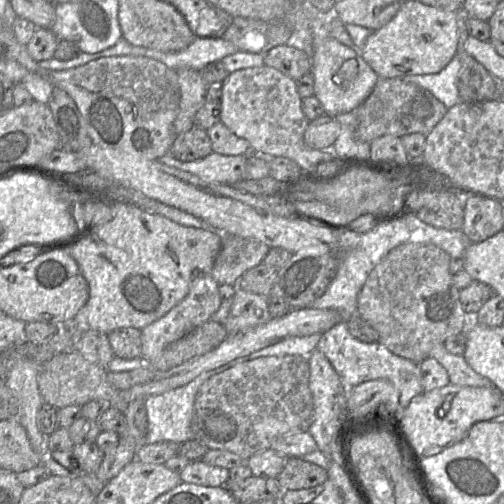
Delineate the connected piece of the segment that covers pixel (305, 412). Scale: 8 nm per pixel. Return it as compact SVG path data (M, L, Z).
M262 356L238 363L206 380L195 397L190 426L193 439L208 449L230 451L247 460L255 453L270 448L272 441L281 435L293 431L308 431L313 407L307 357Z

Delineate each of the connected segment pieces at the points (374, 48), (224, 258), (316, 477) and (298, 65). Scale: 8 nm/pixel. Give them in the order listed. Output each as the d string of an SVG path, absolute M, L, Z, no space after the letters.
M411 1L385 26L371 33L360 55L380 78L404 78L439 73L456 55L457 46L457 13Z
M227 236L222 238L222 247L218 253L210 275L220 284L238 285L242 275L250 268L262 263L270 247L258 240L240 236Z
M287 457L276 477L282 491L309 489L324 484L327 479L324 468L301 457Z
M287 43L260 55L264 57L264 65L273 67L294 80L311 72L311 56Z

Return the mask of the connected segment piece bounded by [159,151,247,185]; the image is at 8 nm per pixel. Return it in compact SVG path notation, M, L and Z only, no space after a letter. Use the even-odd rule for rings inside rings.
M211 152L208 156L190 162L174 158L170 153L163 155L159 161L177 169L192 173L206 182L234 185L245 178L247 155L222 155Z

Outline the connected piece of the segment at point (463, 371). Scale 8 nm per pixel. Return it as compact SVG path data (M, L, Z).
M437 344L430 352L430 357L438 360L447 370L451 384L470 387L494 387L486 377L474 371L464 359L446 350L444 344Z

